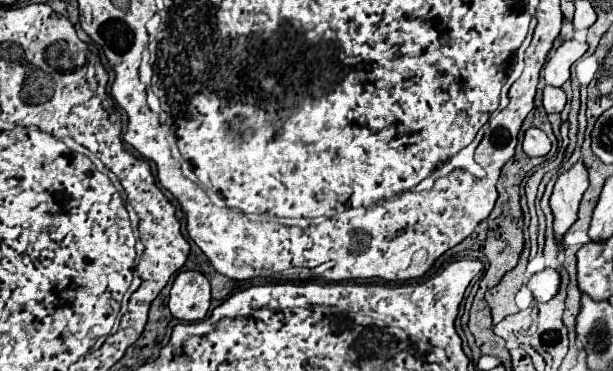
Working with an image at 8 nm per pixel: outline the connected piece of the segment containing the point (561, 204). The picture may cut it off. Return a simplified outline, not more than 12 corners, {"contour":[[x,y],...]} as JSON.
{"contour":[[582,159],[558,175],[550,205],[558,239],[588,189]]}

